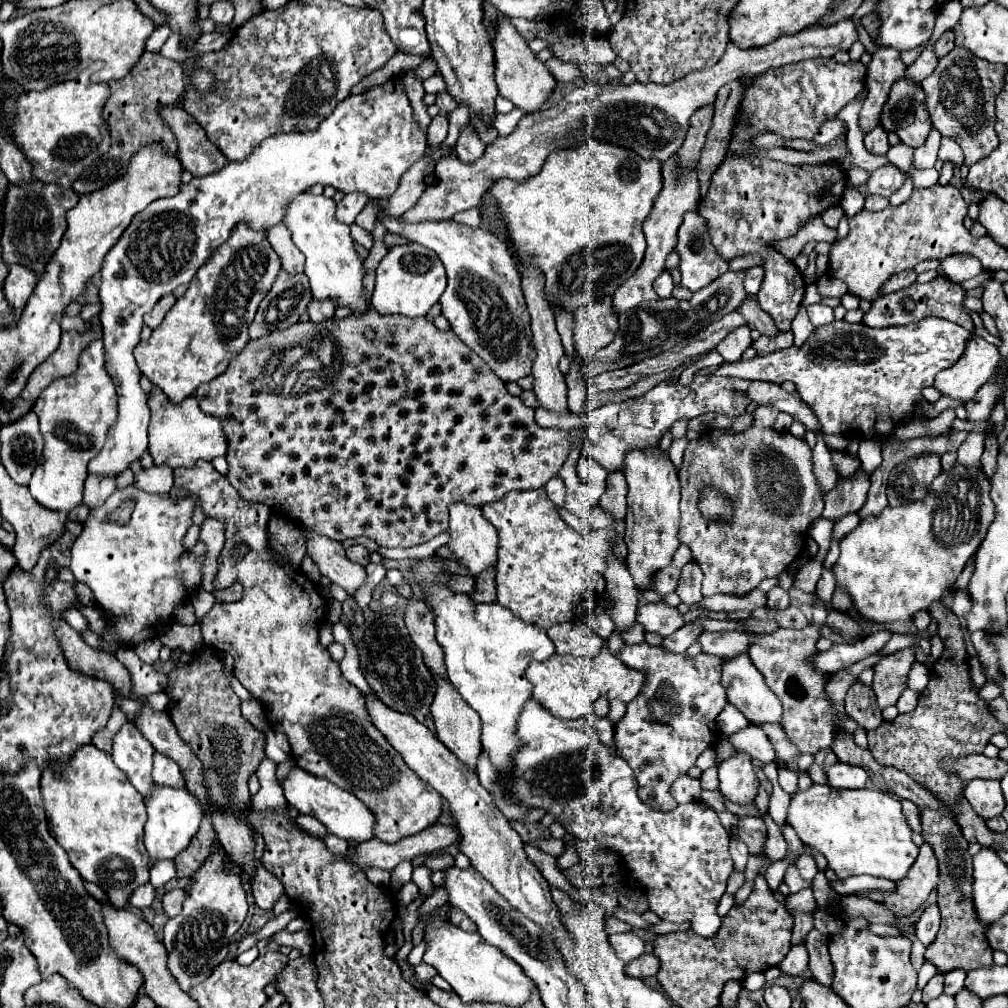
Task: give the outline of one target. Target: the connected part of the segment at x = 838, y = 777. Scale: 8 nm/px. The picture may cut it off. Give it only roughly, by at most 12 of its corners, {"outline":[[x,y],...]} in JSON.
{"outline":[[848,763],[826,767],[828,785],[862,789],[868,773]]}

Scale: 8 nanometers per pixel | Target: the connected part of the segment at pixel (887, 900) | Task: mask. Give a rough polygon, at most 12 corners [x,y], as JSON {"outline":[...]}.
{"outline":[[922,843],[908,879],[884,895],[884,907],[908,917],[938,883],[932,847]]}

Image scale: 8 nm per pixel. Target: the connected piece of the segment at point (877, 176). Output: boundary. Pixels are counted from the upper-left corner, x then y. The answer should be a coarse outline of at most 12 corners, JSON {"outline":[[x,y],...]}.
{"outline":[[884,165],[860,187],[848,179],[846,189],[864,197],[890,197],[902,187],[906,175],[894,165]]}

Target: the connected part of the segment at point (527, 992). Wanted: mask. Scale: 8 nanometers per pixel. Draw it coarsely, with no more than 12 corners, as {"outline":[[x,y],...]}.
{"outline":[[450,921],[424,929],[424,961],[464,1003],[522,1007],[524,969]]}

